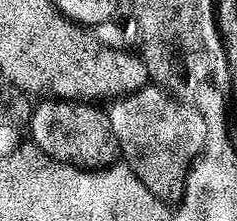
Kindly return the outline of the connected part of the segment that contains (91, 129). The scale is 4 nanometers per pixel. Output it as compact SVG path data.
M41 102L38 104L41 105L34 112L28 113L27 129L29 128L29 136L33 139L34 146L32 147L44 159L87 172L104 170L118 159L117 144L113 140L104 111L96 112L93 109L96 107L80 106L75 102Z

